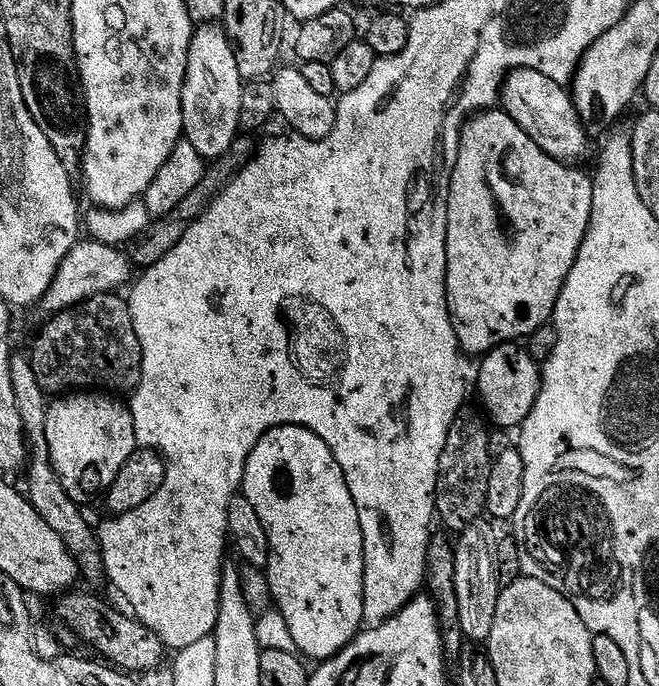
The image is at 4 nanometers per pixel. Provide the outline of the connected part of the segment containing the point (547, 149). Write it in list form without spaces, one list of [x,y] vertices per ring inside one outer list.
[[[515,68],[504,78],[502,111],[506,113],[550,158],[573,166],[588,152],[588,132],[580,121],[578,105],[572,101],[572,93],[557,80],[546,78],[538,70]]]

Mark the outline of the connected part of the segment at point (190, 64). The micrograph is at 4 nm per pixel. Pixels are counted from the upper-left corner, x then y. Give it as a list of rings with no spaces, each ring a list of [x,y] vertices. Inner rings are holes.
[[[199,25],[194,31],[191,42],[186,46],[188,56],[184,66],[184,82],[182,90],[182,122],[183,139],[190,142],[194,150],[205,160],[213,160],[226,154],[230,146],[240,134],[242,110],[242,94],[245,81],[238,70],[235,48],[227,36],[227,32],[219,25]]]

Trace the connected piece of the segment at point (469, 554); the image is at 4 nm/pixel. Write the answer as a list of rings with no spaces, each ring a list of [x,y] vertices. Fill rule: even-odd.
[[[477,522],[459,533],[455,541],[456,550],[456,593],[458,594],[458,622],[468,642],[486,642],[490,638],[490,629],[494,626],[494,614],[498,611],[500,583],[494,574],[494,550],[498,533],[491,523]]]

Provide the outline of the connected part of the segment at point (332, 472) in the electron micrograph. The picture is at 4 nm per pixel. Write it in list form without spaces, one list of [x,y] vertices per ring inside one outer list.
[[[271,428],[246,462],[242,495],[250,498],[266,526],[272,551],[266,569],[272,603],[286,618],[296,652],[315,662],[334,658],[360,635],[364,624],[362,526],[338,458],[308,428]]]

